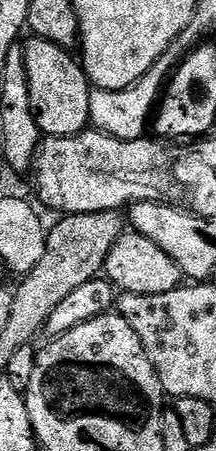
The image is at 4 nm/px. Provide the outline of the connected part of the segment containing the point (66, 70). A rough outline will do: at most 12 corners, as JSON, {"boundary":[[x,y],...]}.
{"boundary":[[23,45],[41,133],[79,136],[93,91],[69,49]]}

